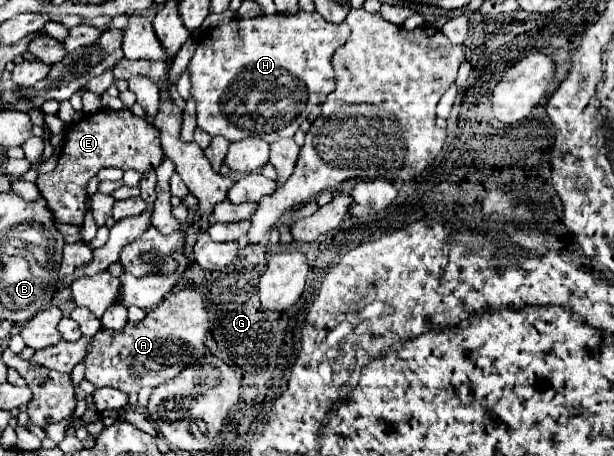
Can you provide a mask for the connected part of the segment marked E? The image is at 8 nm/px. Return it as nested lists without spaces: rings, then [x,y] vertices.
[[[100,109],[94,115],[84,117],[82,121],[74,123],[66,131],[66,139],[62,145],[62,153],[58,165],[52,173],[40,175],[36,185],[40,195],[46,199],[48,209],[54,213],[54,219],[60,223],[82,225],[86,215],[86,183],[104,167],[118,167],[122,171],[138,171],[146,175],[154,171],[164,159],[162,145],[160,145],[160,131],[144,117],[136,117],[128,109],[108,111]]]

